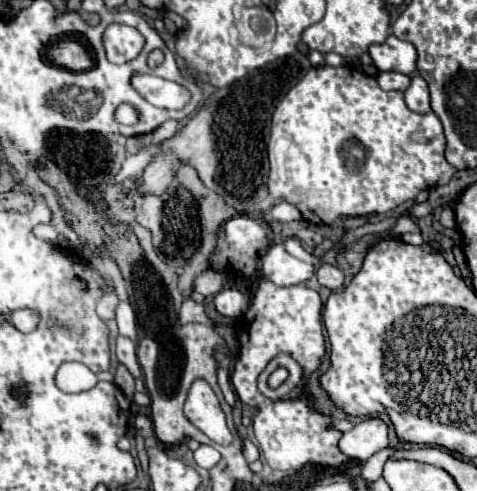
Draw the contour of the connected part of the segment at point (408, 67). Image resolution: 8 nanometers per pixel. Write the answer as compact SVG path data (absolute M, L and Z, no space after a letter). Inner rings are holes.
M388 34L386 42L370 46L368 54L372 56L378 70L402 74L412 74L416 70L416 48L394 34Z

